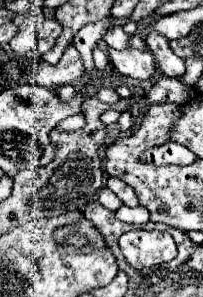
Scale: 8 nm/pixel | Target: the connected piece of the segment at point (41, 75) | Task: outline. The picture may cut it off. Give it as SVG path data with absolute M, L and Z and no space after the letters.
M69 47L65 51L65 57L61 57L59 65L49 65L49 63L39 63L35 67L35 75L33 81L37 85L47 87L49 91L57 93L57 89L61 85L69 85L75 83L79 77L83 75L83 63L79 53L75 51L75 47Z

